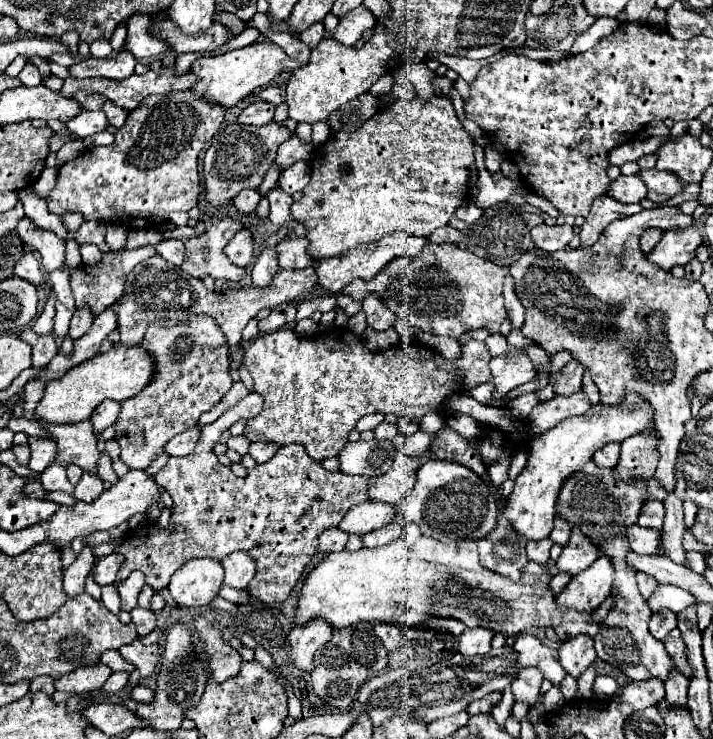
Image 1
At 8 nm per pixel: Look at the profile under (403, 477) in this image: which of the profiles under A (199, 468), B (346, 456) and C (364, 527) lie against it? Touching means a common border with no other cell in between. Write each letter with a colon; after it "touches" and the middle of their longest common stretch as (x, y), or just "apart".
A: touches (367, 489)
B: touches (388, 470)
C: touches (382, 501)

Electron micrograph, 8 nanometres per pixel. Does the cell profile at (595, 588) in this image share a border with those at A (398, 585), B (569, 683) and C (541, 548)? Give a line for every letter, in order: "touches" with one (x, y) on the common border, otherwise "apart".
A: touches (568, 609)
B: apart
C: apart

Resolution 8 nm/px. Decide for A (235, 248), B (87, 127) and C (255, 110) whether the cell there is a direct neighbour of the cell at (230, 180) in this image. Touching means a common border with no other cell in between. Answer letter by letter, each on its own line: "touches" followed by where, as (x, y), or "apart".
A: apart
B: apart
C: touches (254, 124)

